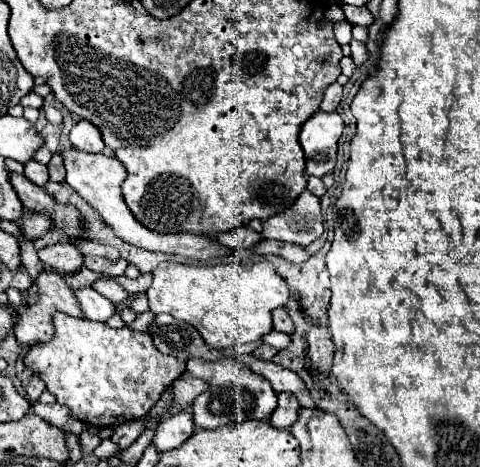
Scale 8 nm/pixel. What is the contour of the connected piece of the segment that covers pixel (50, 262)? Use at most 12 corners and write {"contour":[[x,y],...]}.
{"contour":[[74,243],[42,247],[38,257],[46,267],[76,271],[82,253]]}

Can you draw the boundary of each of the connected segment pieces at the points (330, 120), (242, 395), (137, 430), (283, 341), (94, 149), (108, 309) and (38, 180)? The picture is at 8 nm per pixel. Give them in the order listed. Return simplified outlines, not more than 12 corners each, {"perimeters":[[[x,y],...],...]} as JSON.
{"perimeters":[[[316,111],[302,125],[306,175],[332,173],[344,123]],[[236,357],[192,401],[200,429],[268,419],[276,393]],[[148,415],[116,427],[114,443],[124,451],[146,429]],[[270,331],[262,337],[264,343],[276,349],[290,345],[290,335]],[[86,119],[70,131],[70,143],[82,151],[104,149],[100,131]],[[92,287],[74,289],[88,319],[106,321],[116,313]],[[30,161],[24,175],[44,187],[48,183],[48,167]]]}

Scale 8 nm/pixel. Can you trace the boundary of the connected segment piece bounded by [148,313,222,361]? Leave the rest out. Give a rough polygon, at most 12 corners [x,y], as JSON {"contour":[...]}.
{"contour":[[160,313],[148,331],[164,355],[180,361],[218,361],[200,333],[172,315]]}

